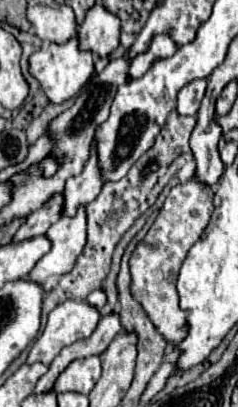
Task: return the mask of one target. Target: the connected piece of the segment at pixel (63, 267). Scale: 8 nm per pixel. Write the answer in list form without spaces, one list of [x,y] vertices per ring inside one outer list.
[[[78,210],[74,218],[60,218],[46,232],[52,248],[30,270],[26,280],[44,286],[46,278],[68,274],[86,244],[86,212]]]

